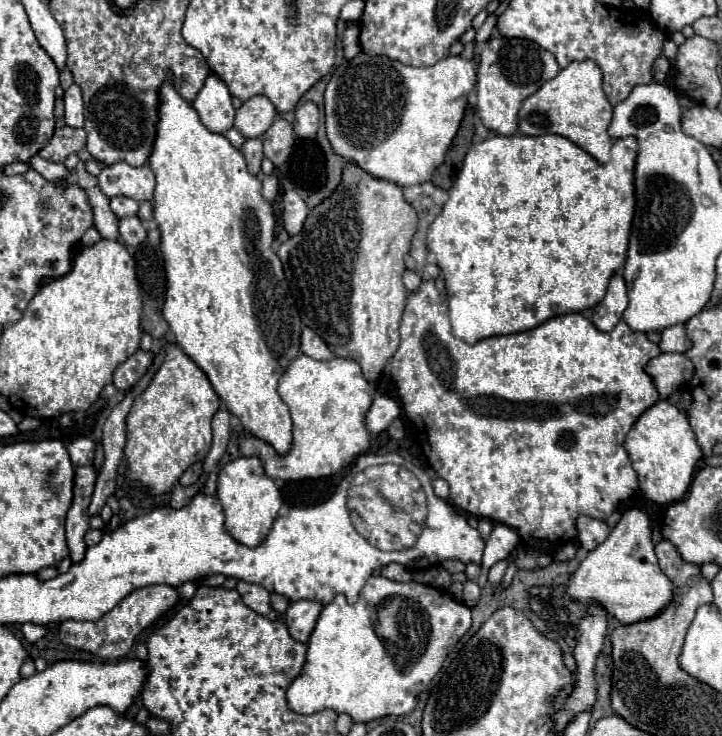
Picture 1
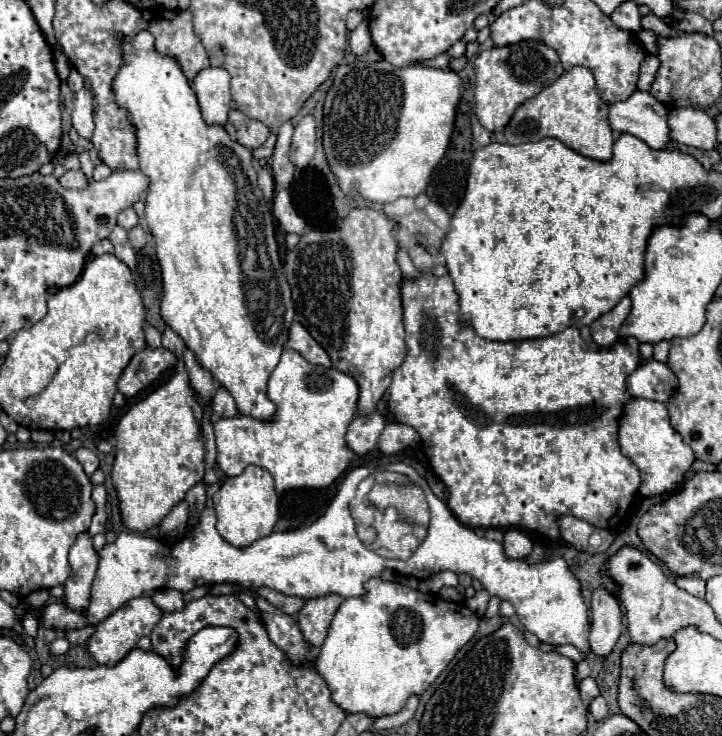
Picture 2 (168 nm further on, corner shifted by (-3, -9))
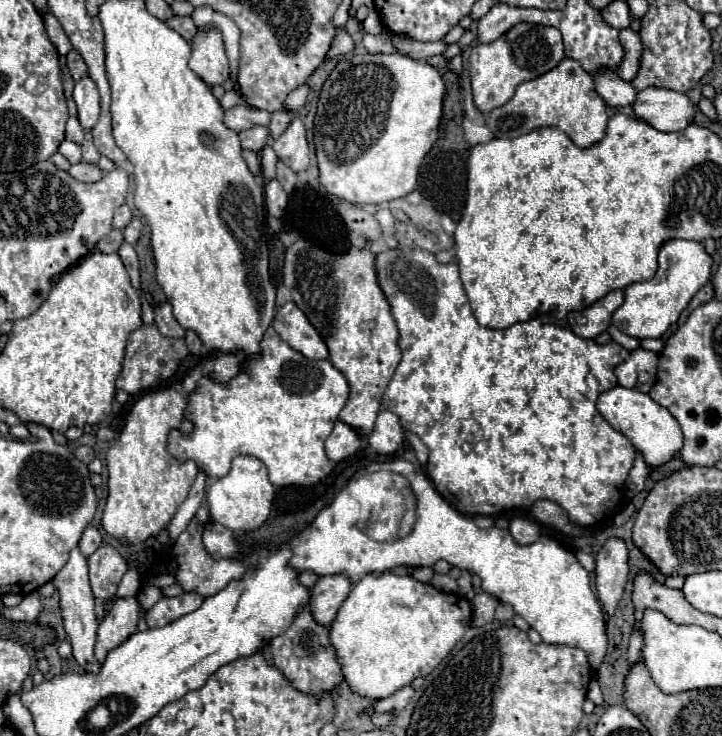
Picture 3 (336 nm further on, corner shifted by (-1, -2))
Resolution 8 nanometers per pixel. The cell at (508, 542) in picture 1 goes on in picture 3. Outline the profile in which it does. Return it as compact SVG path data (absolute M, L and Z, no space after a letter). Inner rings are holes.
M516 517L510 521L510 533L518 545L530 545L540 537L540 527L530 519Z

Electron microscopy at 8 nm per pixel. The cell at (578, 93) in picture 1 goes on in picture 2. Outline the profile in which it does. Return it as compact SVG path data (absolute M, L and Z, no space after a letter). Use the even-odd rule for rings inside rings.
M574 66L572 70L564 72L540 94L520 104L510 122L504 126L502 134L508 144L524 144L552 136L586 158L602 162L612 158L614 136L608 124L608 108L596 94L592 72L582 66Z

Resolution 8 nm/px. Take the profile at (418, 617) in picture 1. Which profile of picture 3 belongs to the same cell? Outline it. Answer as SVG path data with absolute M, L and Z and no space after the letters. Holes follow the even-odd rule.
M370 573L352 587L338 609L330 627L330 643L352 693L382 699L416 677L430 675L464 637L470 621L472 607L462 595L438 591L410 575Z

